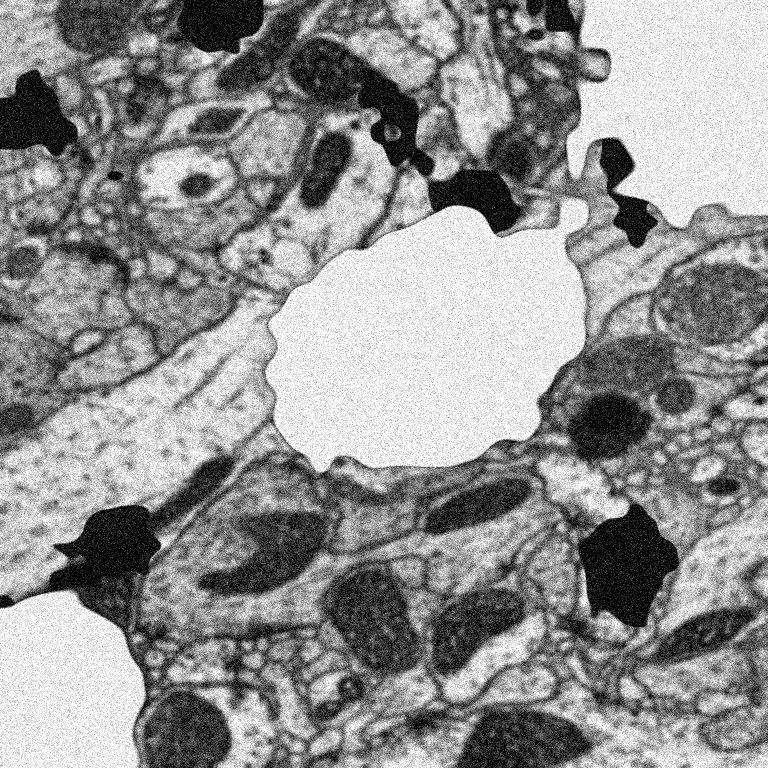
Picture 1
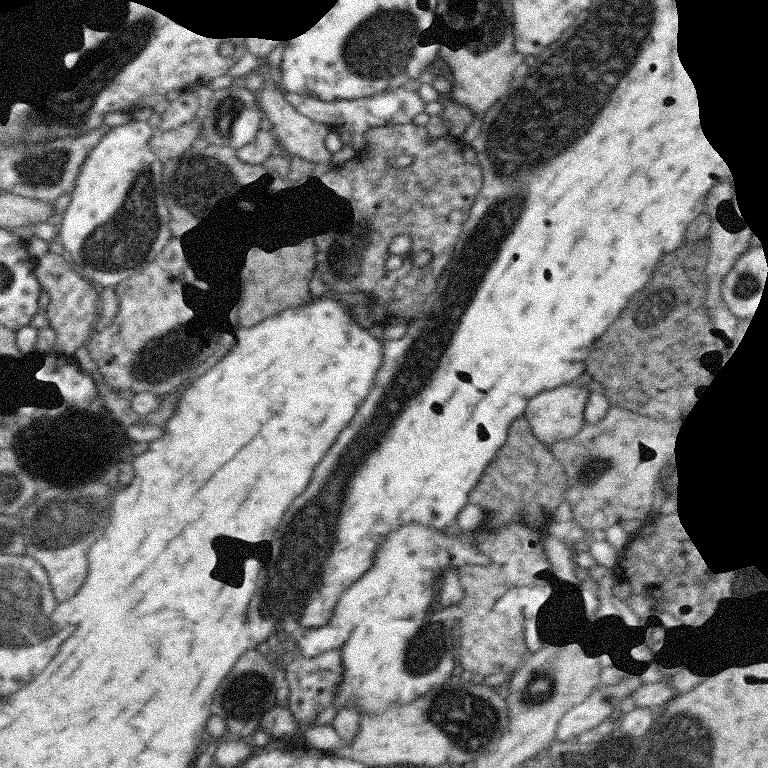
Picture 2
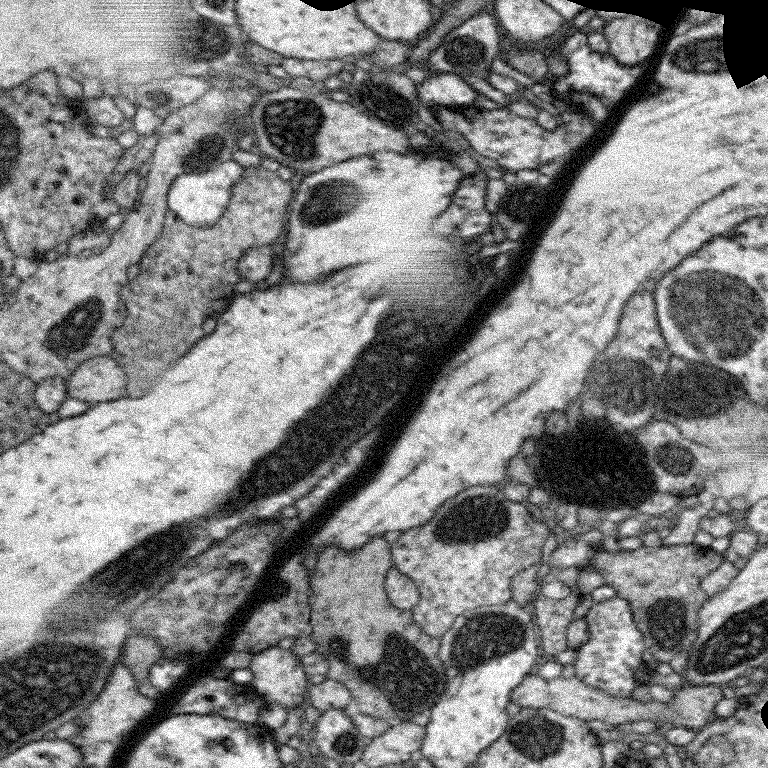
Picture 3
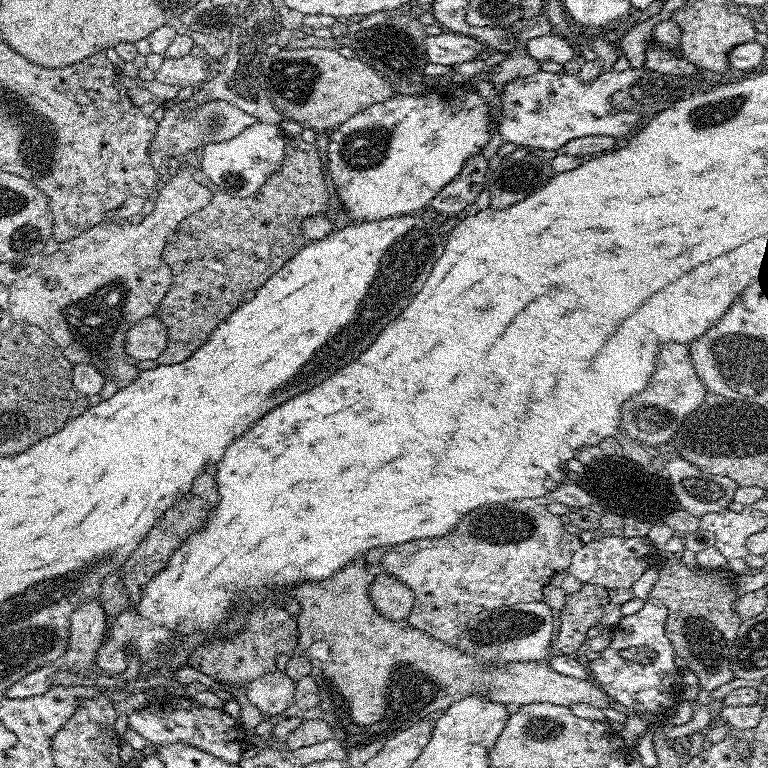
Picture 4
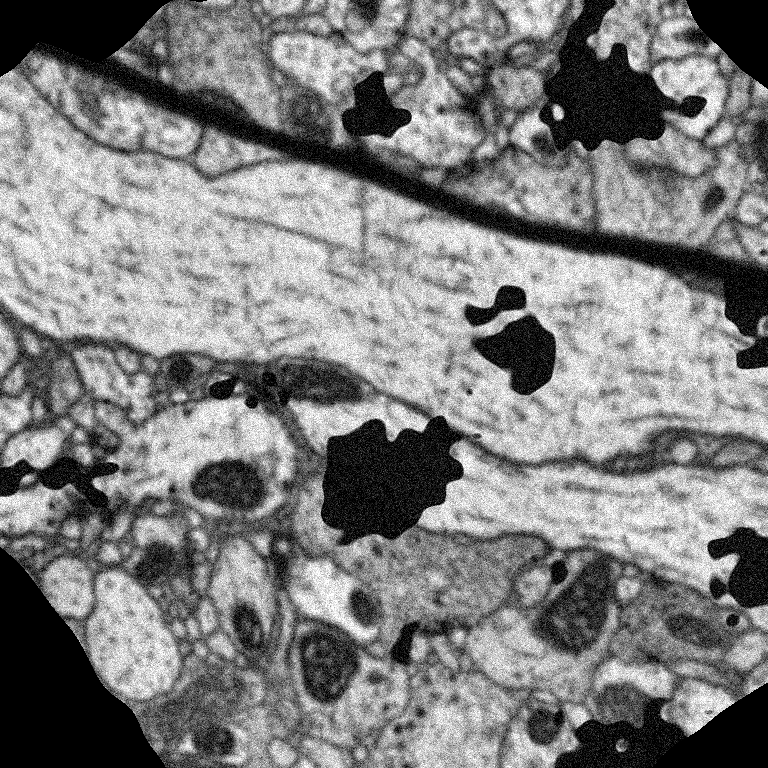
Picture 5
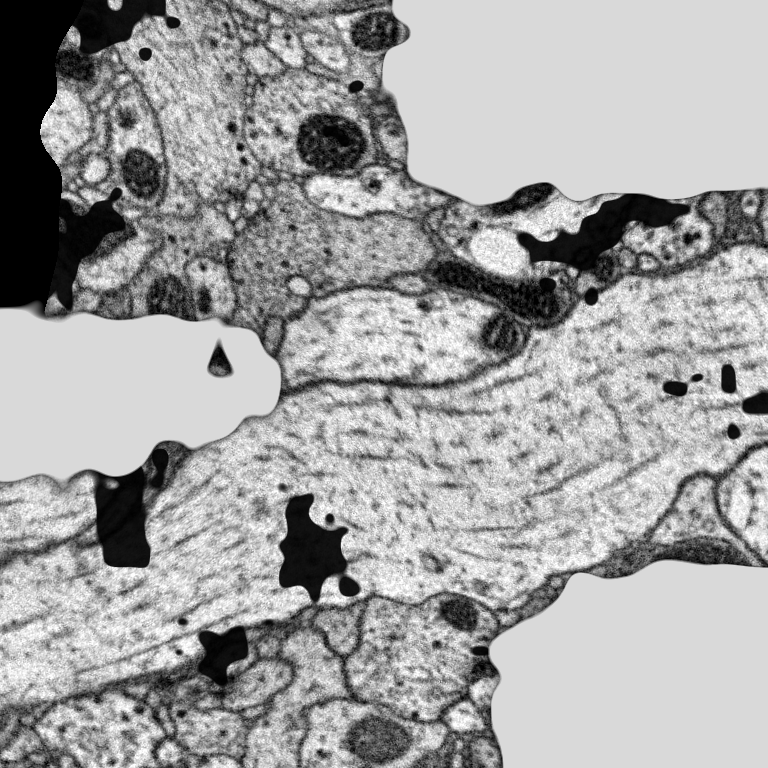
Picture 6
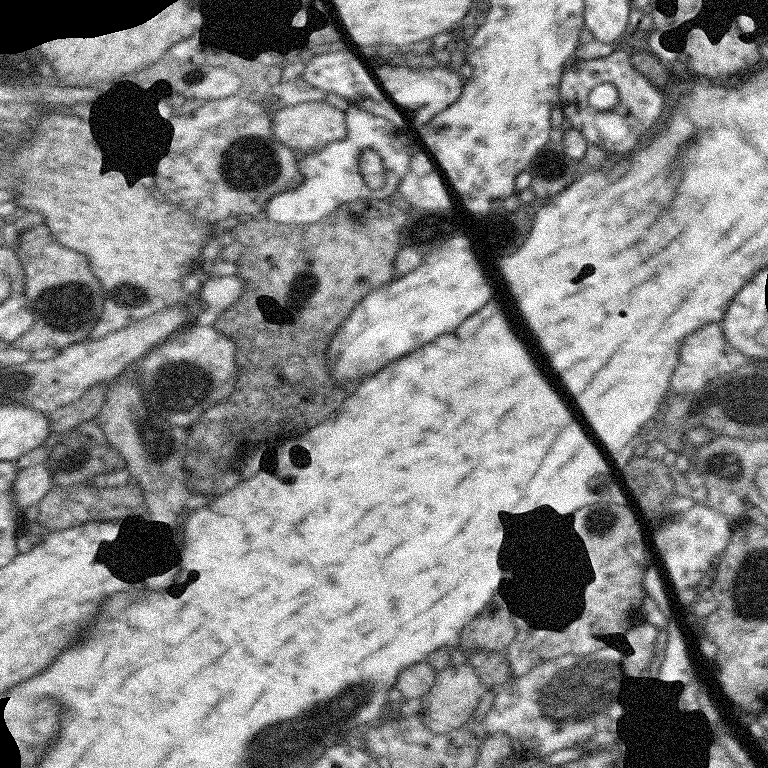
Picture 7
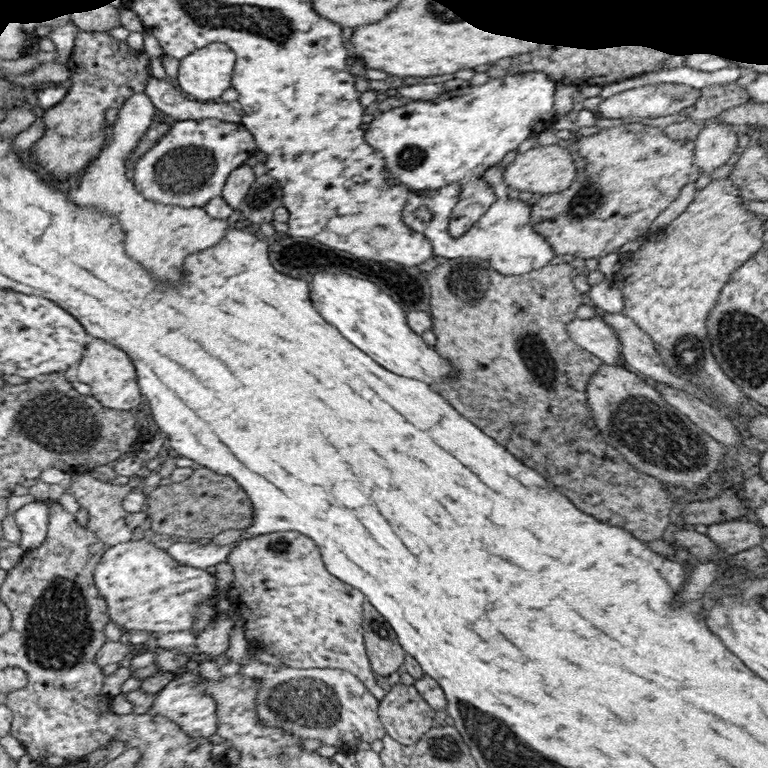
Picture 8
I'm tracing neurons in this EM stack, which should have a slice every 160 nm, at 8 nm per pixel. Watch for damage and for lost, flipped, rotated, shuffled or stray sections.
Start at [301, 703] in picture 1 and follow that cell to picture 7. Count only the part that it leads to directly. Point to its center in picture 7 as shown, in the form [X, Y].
[413, 681]

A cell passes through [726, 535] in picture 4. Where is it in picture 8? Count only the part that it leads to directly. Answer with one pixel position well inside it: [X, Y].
[33, 521]

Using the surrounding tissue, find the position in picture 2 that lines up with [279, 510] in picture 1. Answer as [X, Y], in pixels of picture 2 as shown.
[378, 288]

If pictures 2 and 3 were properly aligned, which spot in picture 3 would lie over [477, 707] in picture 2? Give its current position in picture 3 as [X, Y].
[287, 139]

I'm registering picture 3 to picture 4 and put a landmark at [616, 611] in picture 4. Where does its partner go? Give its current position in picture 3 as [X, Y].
[595, 608]

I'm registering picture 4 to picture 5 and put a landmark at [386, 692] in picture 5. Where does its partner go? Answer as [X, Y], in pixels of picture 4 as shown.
[171, 146]

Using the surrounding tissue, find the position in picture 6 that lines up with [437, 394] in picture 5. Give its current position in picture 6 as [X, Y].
[399, 424]

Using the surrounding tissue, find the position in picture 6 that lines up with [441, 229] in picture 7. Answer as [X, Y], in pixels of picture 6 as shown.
[464, 282]

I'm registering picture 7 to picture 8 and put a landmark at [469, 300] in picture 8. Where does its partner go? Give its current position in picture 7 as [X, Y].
[364, 242]

